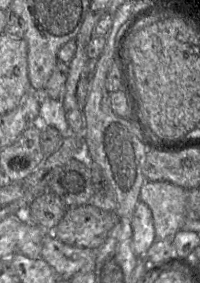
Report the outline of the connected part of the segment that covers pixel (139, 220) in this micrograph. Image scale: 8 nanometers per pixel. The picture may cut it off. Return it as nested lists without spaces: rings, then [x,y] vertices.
[[[139,201],[134,210],[131,228],[132,248],[138,257],[145,257],[148,249],[156,241],[156,237],[152,212],[148,206],[141,201]]]

